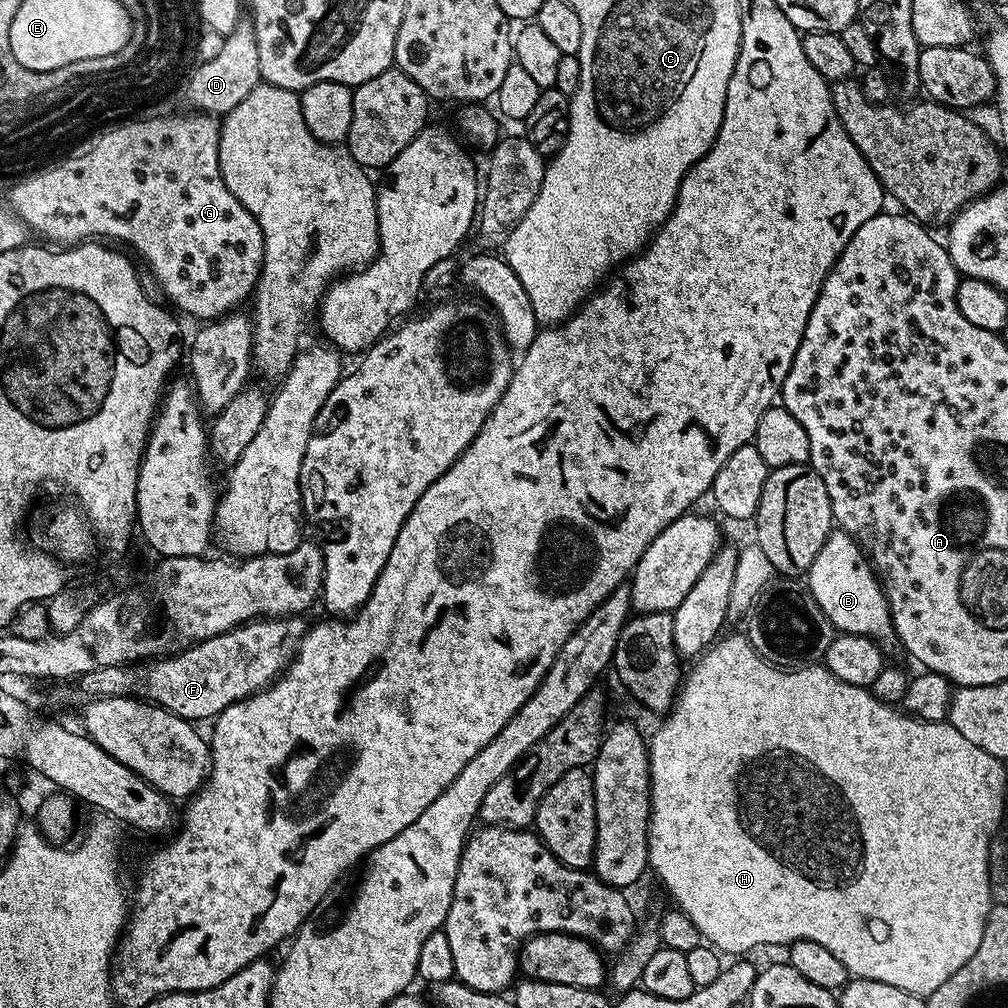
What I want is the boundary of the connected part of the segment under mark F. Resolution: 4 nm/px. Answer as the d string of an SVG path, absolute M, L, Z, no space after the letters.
M260 618L232 628L188 646L177 656L165 655L149 666L146 676L139 667L121 665L93 667L78 678L86 698L132 696L144 682L145 696L151 703L191 722L211 721L231 704L247 700L255 692L263 692L285 671L284 648L289 654L297 651L304 638L306 624L300 618Z

